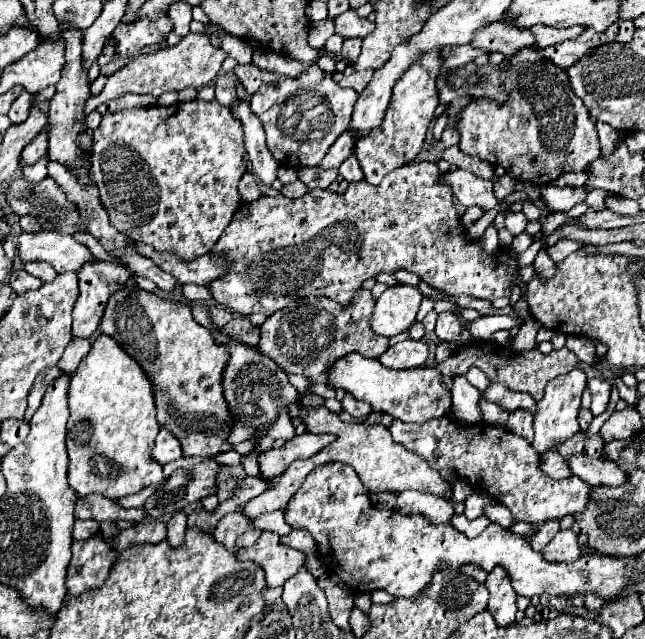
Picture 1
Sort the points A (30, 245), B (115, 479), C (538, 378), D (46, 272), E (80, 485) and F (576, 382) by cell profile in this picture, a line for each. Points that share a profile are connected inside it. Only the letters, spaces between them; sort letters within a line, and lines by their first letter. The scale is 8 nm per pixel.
A
B E
C
D
F

